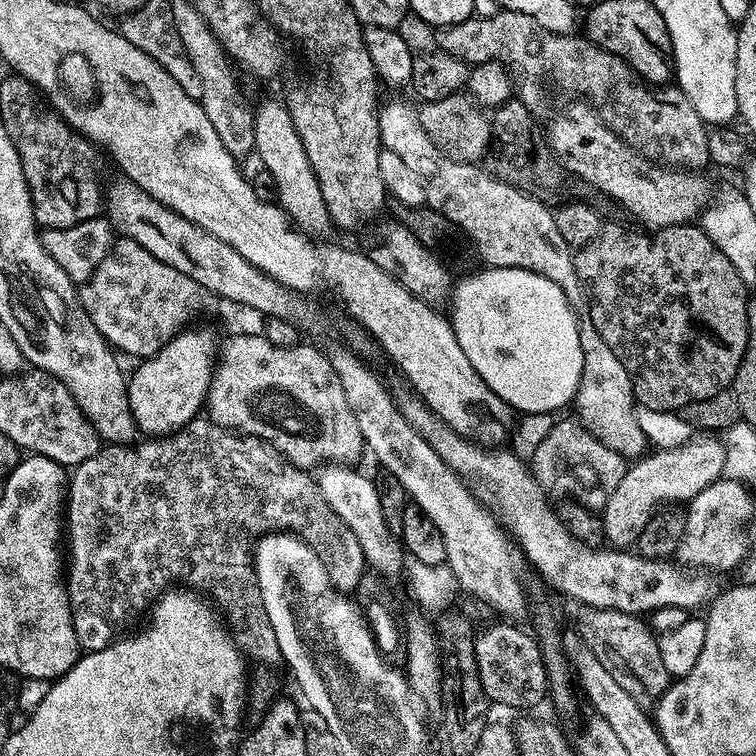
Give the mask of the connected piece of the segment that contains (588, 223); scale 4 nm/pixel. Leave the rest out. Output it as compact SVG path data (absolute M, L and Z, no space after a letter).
M564 204L559 209L555 209L556 225L558 234L566 238L566 246L572 252L574 270L580 279L580 285L584 287L586 300L589 300L586 315L594 322L594 330L610 346L610 350L620 359L622 366L626 368L626 374L630 376L632 383L632 395L635 403L642 408L650 410L662 410L663 412L679 412L682 406L690 402L702 402L702 398L710 398L719 392L727 392L731 389L732 379L736 377L738 366L742 362L742 354L746 350L748 341L748 301L750 299L749 285L744 283L744 279L734 270L734 262L710 242L710 238L705 234L703 227L695 223L675 224L663 229L662 234L656 234L651 240L647 236L649 233L635 232L632 228L623 228L620 224L615 224L612 220L607 220L604 216L599 216L588 204Z

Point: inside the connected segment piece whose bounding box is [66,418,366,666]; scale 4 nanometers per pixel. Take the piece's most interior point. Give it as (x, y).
(180, 509)

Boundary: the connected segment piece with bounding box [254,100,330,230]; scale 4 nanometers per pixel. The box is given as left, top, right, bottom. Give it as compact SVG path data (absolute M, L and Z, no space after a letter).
M264 100L254 108L254 149L260 155L263 171L274 174L276 183L275 203L301 229L329 227L326 202L322 198L322 186L318 186L316 172L310 166L310 158L306 158L306 146L302 146L302 138L298 138L298 130L294 130L294 118L290 118L287 103L279 104L276 100Z

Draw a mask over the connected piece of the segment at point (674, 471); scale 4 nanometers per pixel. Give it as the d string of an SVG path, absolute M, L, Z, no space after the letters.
M696 434L673 448L655 449L653 453L639 457L628 467L617 489L601 509L601 531L605 541L624 550L633 547L642 532L642 527L662 503L674 504L694 499L706 486L724 476L727 448L723 439L712 434Z

